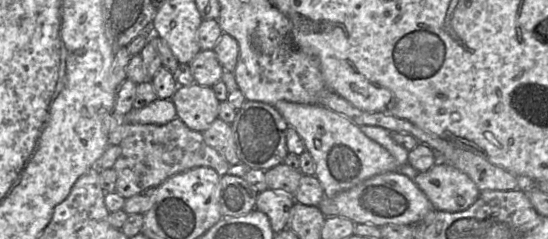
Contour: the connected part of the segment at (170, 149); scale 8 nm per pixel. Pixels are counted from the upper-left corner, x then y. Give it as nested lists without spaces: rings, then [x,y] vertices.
[[[177,117],[164,125],[126,124],[126,135],[119,146],[121,154],[112,168],[117,175],[115,193],[124,199],[149,188],[157,188],[171,176],[193,168],[212,168],[223,176],[230,166],[215,149],[206,144],[201,132],[191,130]]]

